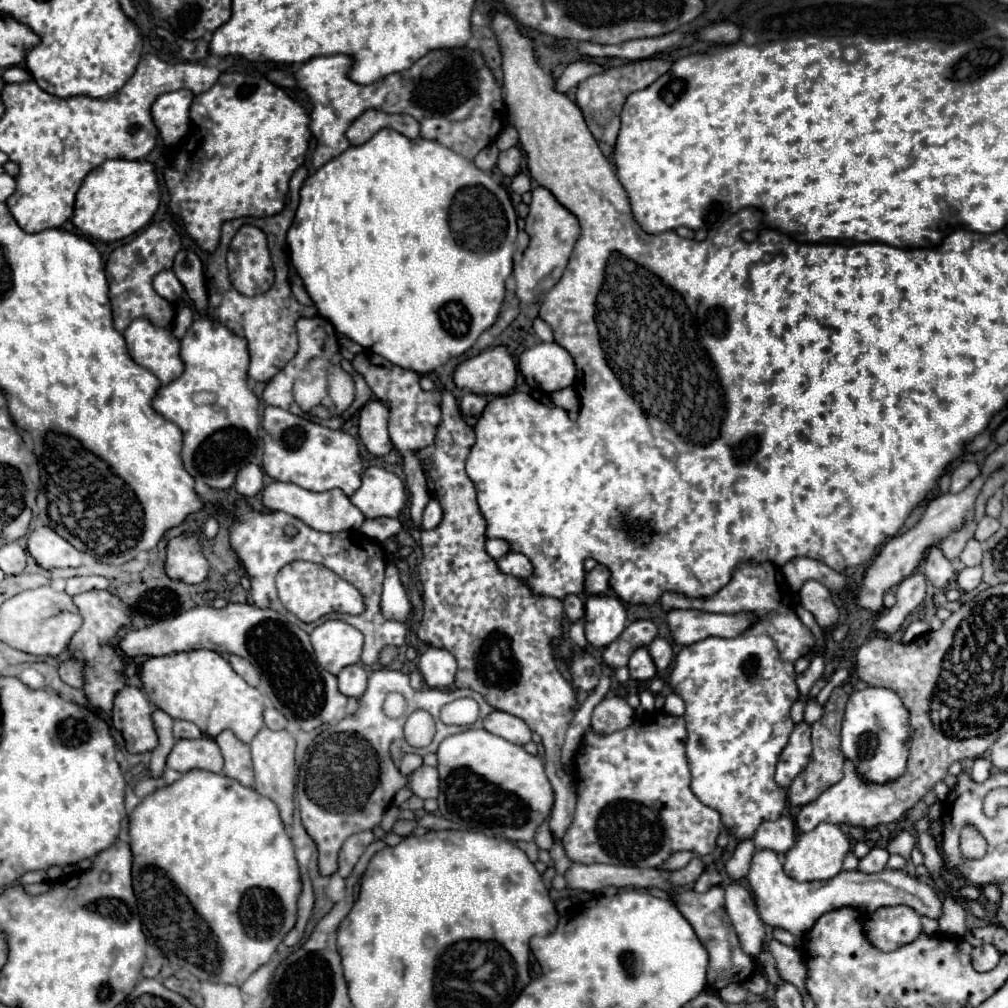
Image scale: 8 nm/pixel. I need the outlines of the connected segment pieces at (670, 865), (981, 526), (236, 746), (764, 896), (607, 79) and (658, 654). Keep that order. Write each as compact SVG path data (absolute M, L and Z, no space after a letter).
M675 852L675 854L663 864L663 868L667 868L667 870L681 870L681 868L685 868L685 866L689 864L691 858L693 858L691 852Z
M983 516L977 524L977 532L975 532L975 540L987 540L989 536L993 536L999 530L999 520L991 518L991 516Z
M223 730L215 742L221 748L225 758L223 774L241 782L243 786L253 786L253 766L251 766L251 752L249 746L243 744L231 730Z
M757 850L751 860L751 870L747 874L749 886L755 896L755 904L759 916L765 924L785 928L793 936L803 936L811 930L811 924L823 914L835 908L851 906L855 910L867 910L869 914L875 912L879 906L911 906L915 912L927 918L939 918L939 896L935 890L917 878L911 878L903 870L883 870L879 874L863 874L859 870L841 870L831 880L821 882L797 882L783 872L783 864L779 854L773 850Z
M663 58L635 60L635 62L629 62L629 64L617 66L617 68L609 68L603 74L595 74L595 76L589 76L587 80L579 82L579 86L577 86L577 106L581 108L591 134L599 142L615 146L617 136L619 136L619 128L621 128L621 110L623 110L623 104L625 104L627 96L631 92L643 90L649 84L653 84L659 76L663 76L669 70L669 66L671 64Z
M655 638L651 644L649 644L649 654L657 666L657 670L665 670L671 660L673 660L673 650L671 650L671 644L665 640L665 638Z

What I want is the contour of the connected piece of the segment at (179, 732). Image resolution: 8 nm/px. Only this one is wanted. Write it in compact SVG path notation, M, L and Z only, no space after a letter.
M175 720L173 722L173 736L179 738L201 738L201 730L193 724L193 722L185 722L185 720Z

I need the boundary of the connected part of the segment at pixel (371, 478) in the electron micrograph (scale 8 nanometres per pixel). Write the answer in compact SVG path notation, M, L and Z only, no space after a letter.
M371 466L361 476L361 488L351 496L351 502L365 518L391 516L395 518L407 502L403 482L381 466Z

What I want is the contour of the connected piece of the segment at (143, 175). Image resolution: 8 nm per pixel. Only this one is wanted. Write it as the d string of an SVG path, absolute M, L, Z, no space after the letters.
M105 160L99 168L95 168L83 182L75 200L73 224L81 230L83 236L91 236L95 240L113 242L135 234L145 228L153 214L159 208L161 190L155 172L155 164L147 160Z

